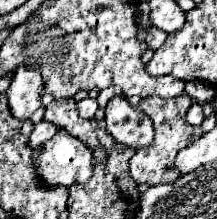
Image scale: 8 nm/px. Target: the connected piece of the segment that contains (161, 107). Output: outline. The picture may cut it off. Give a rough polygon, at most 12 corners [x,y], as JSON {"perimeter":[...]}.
{"perimeter":[[187,94],[149,96],[137,108],[155,138],[129,160],[137,184],[175,182],[177,152],[201,138],[185,122]]}

